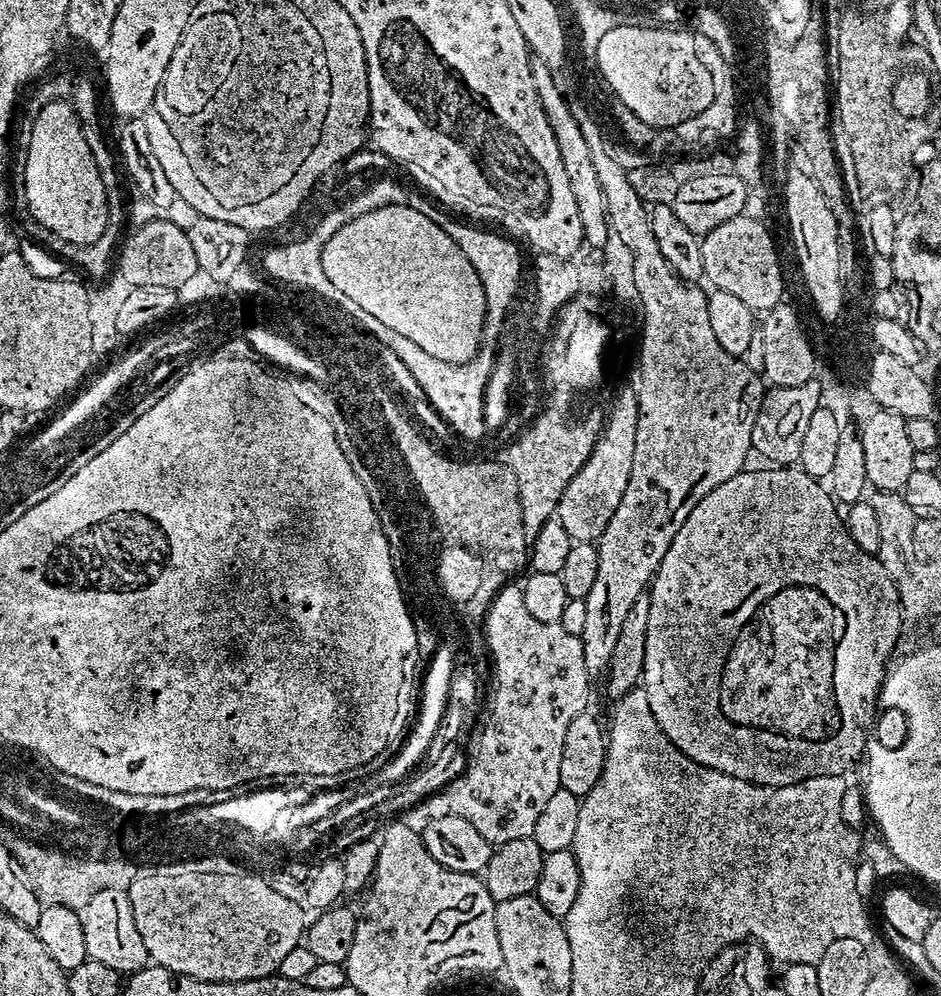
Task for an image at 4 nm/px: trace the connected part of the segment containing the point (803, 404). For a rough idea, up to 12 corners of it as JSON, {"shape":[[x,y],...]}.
{"shape":[[819,382],[765,391],[752,446],[776,466],[802,454]]}

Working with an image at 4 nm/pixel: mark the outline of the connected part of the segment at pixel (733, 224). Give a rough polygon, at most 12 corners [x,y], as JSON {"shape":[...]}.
{"shape":[[743,214],[703,233],[703,279],[757,314],[784,296],[776,244]]}

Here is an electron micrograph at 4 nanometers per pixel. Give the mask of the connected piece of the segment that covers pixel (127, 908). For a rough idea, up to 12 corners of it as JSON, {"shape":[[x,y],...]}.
{"shape":[[125,890],[79,909],[89,960],[131,974],[149,967]]}

